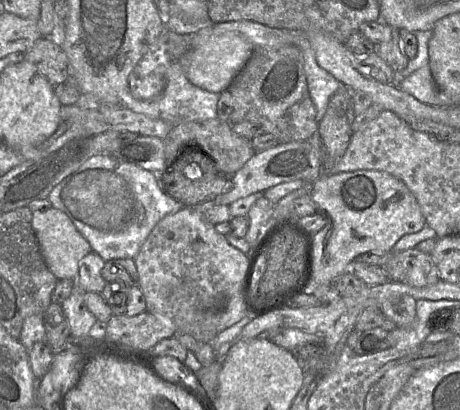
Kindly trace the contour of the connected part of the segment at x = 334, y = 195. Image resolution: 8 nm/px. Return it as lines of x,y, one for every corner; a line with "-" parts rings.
383,171
323,173
311,185
311,198
318,212
327,218
327,224
311,237
312,274
306,294
316,296
323,304
342,297
333,290
332,281
349,270
358,256
367,252
390,253
401,237
417,233
426,225
412,192
401,180

